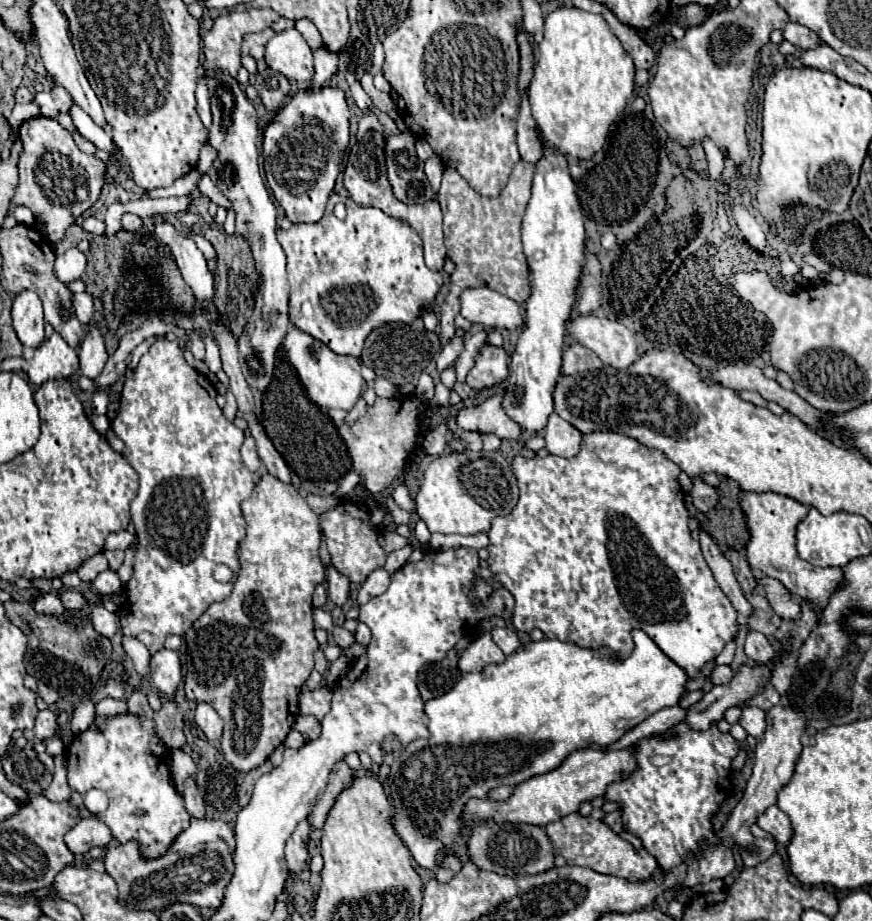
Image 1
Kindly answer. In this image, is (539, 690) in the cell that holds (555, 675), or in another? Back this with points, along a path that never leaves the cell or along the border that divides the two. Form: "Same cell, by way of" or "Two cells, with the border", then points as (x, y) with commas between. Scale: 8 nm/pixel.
Same cell, by way of (547, 684)

